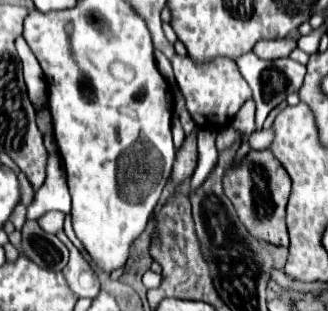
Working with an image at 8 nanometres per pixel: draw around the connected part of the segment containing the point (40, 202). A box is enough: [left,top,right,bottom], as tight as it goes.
[28,155,72,221]

